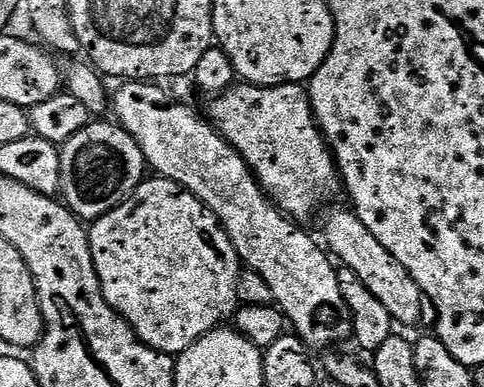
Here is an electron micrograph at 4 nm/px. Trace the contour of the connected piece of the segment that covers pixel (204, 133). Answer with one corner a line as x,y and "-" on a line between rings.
125,82
120,85
122,88
117,93
112,93
111,96
111,112
114,112
116,123
120,124
125,129
127,134
131,134
131,138
135,138
135,142
139,146
139,150
145,156
145,163
150,169
153,168
158,177
175,181
180,188
185,188
190,192
197,200
202,200
205,203
206,208
213,213
213,217
221,223
221,229
229,235
229,241
235,246
237,251
238,261
248,271
257,272
263,278
263,282
267,282
267,286
271,286
271,294
273,295
273,304
283,313
286,321
290,325
295,327
296,335
300,336
305,341
306,345
313,346
313,344
321,344
320,346
332,346
338,342
348,341
351,336
351,321
347,315
347,309
345,307
345,300
343,297
343,286
341,282
337,282
337,272
333,269
334,261
327,255
326,249
319,246
304,232
304,227
298,226
292,219
286,217
284,212
278,210
276,204
269,199
261,190
261,185
258,184
257,179
253,177
253,172
247,166
247,162
243,162
243,158
224,138
217,133
216,128
213,127
202,115
196,116
191,109
185,104
176,104
175,101
169,100
169,96
164,92
164,87
158,86
153,82

